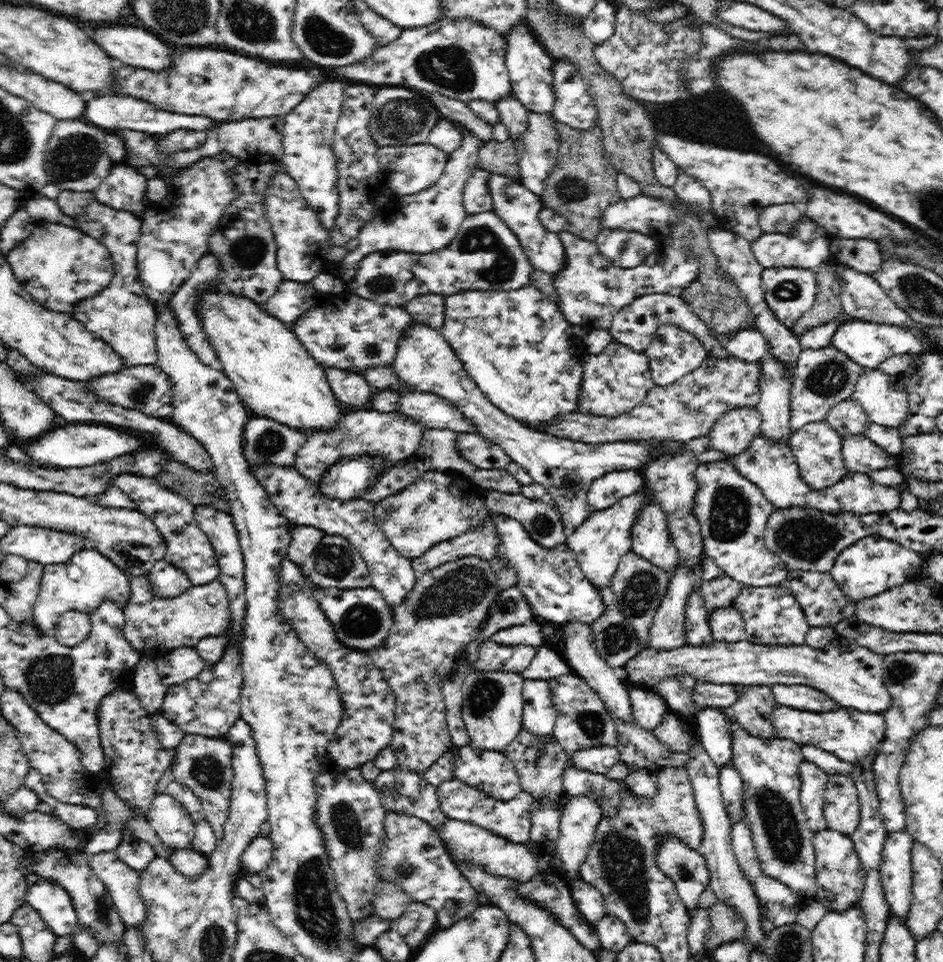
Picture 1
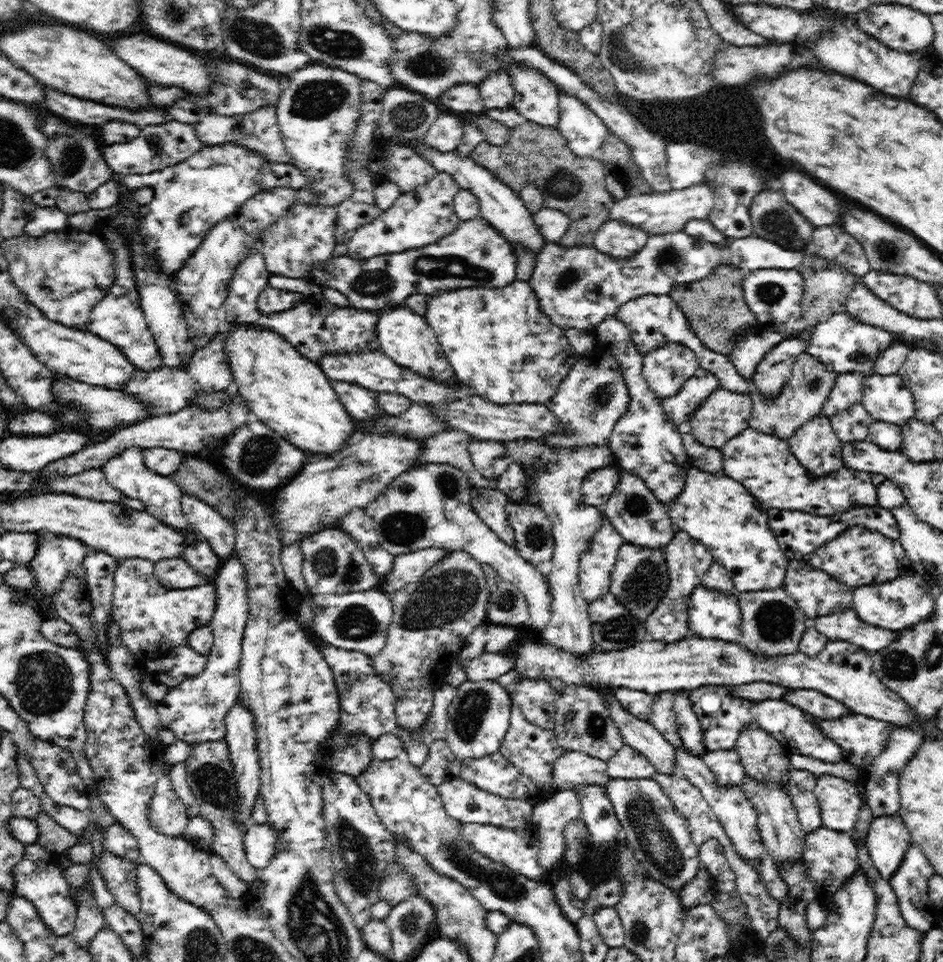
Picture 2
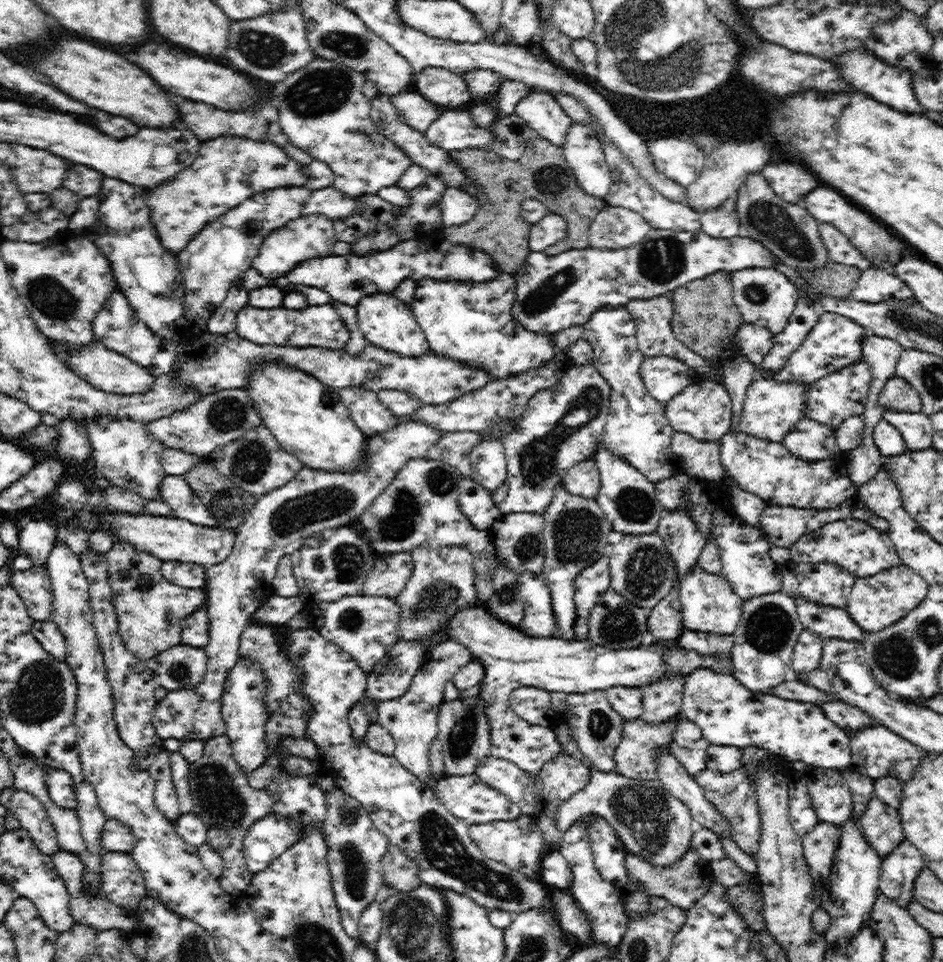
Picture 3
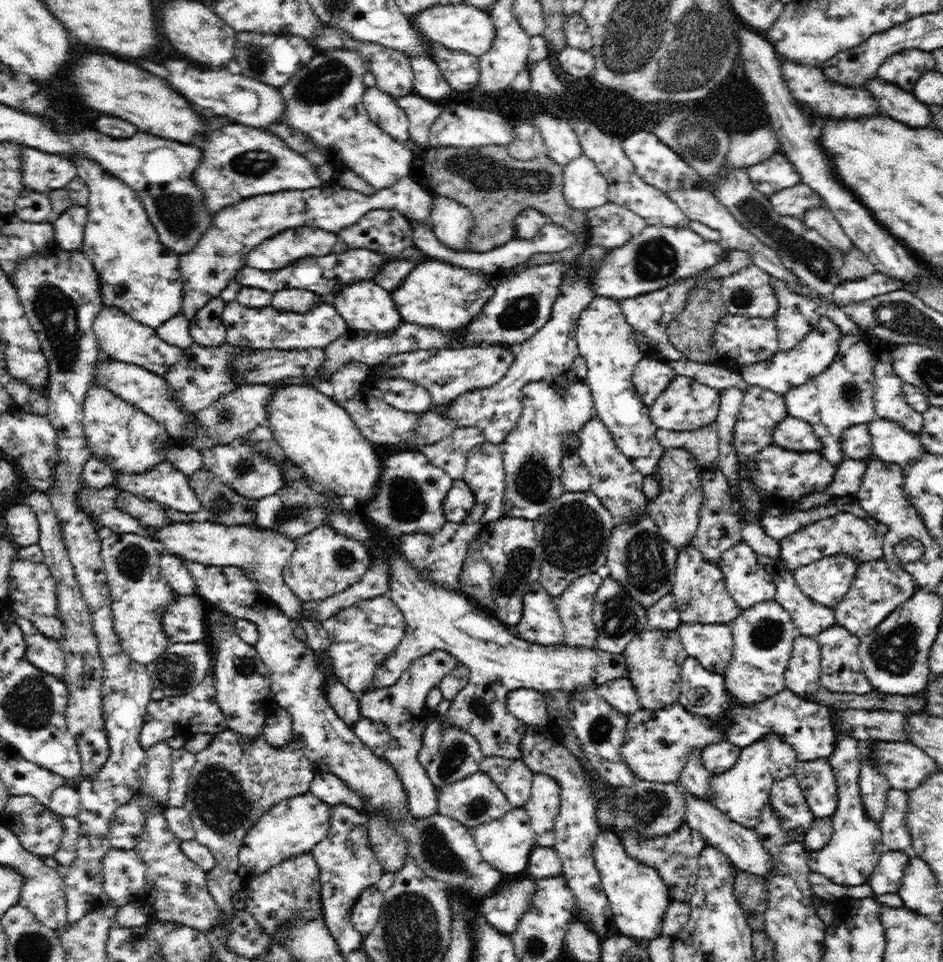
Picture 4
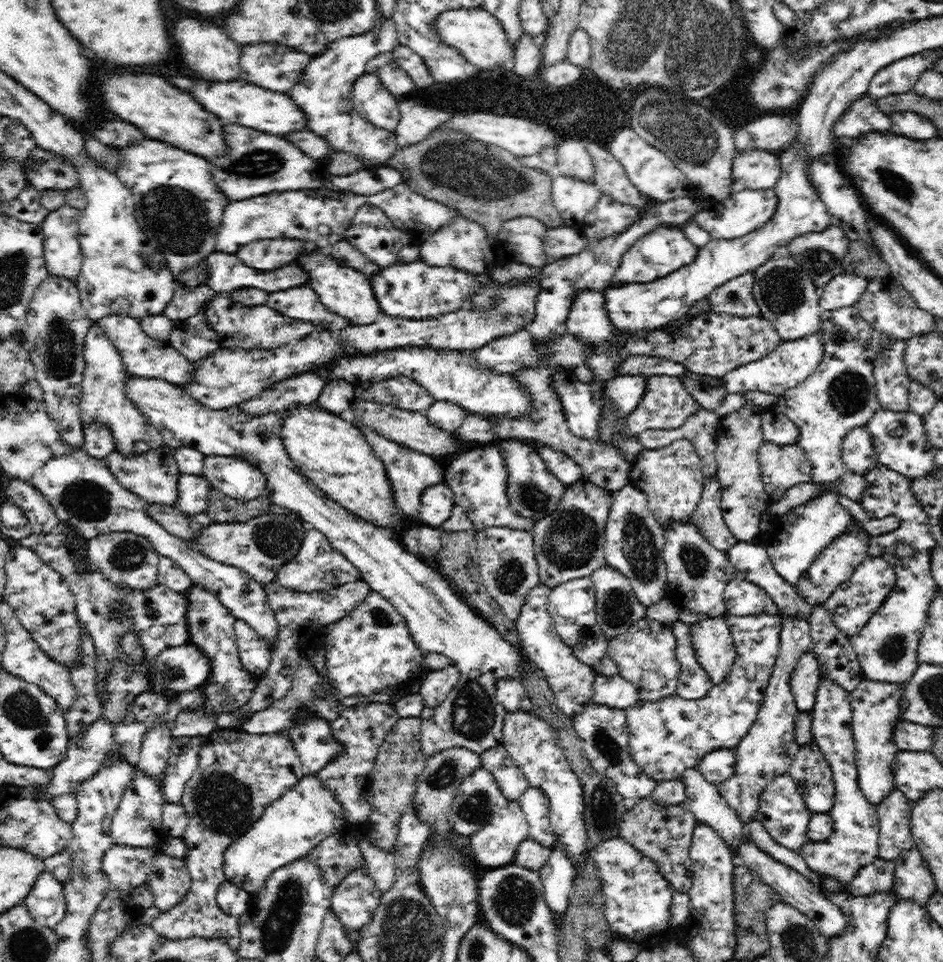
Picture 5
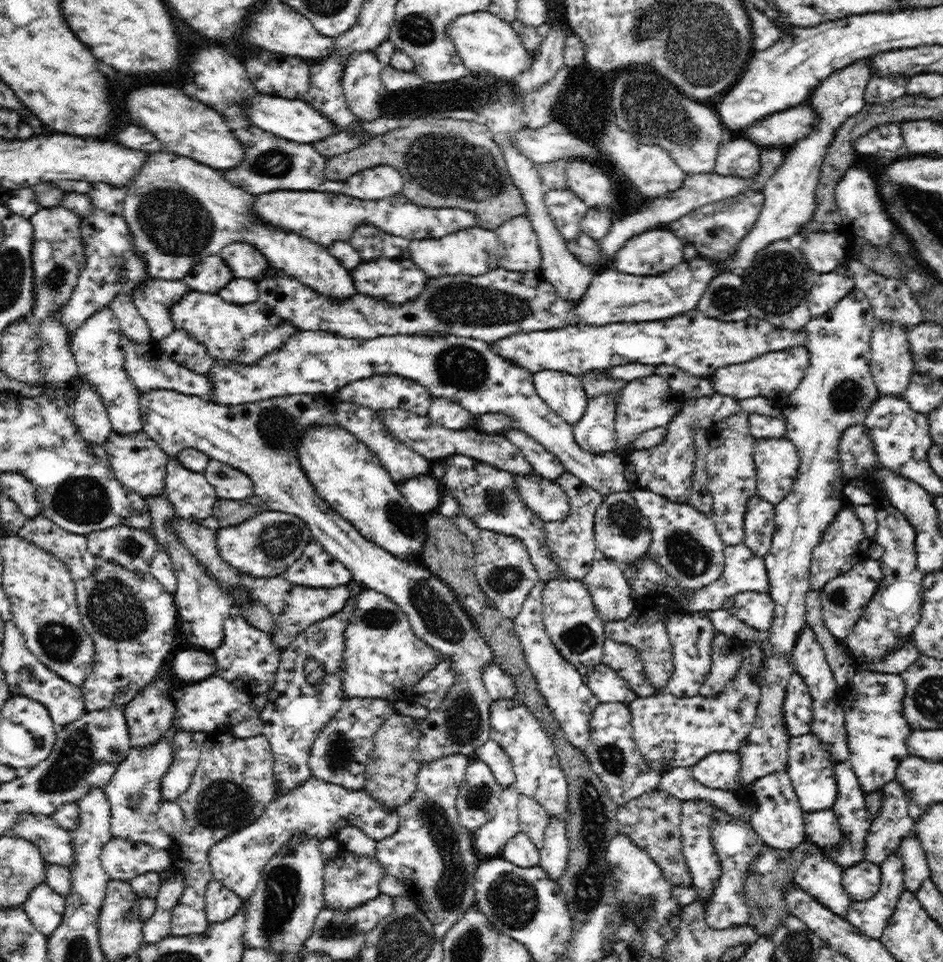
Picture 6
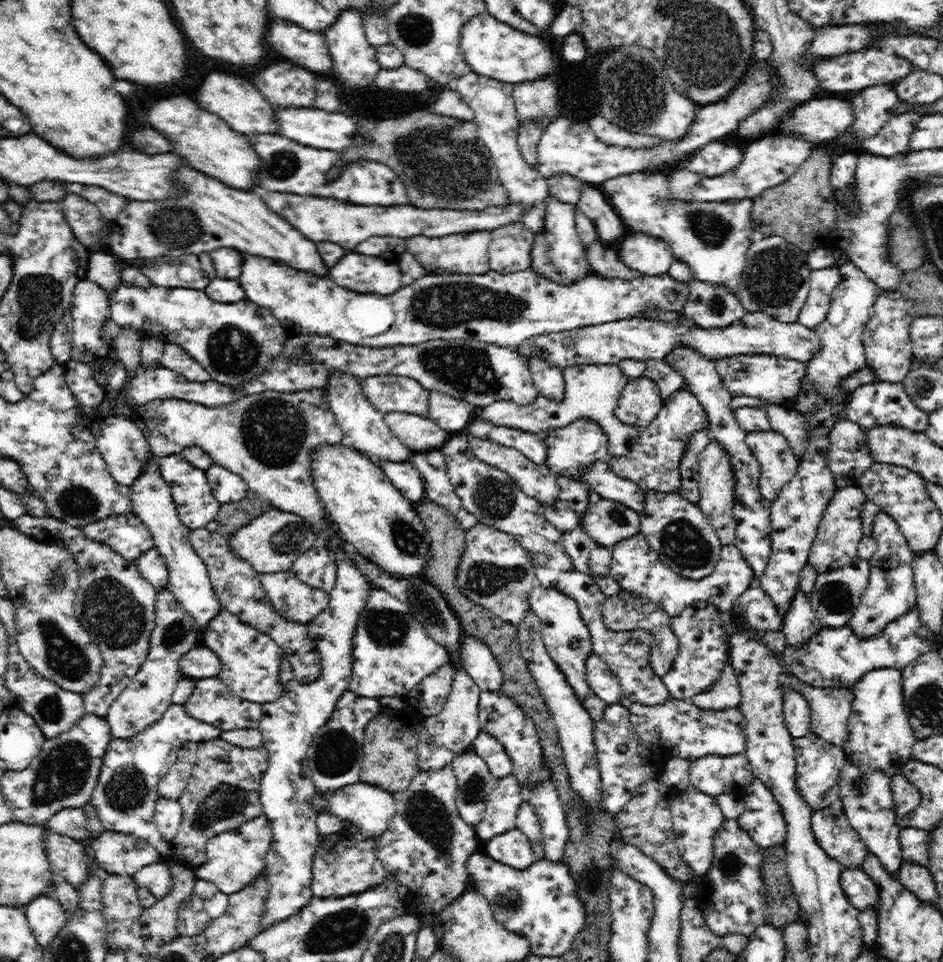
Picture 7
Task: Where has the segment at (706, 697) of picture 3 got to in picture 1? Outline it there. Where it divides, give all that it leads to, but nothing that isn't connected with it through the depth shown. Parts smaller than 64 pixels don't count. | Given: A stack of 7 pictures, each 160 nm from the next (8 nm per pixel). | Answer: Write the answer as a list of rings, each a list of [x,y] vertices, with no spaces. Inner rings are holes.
[[[712,707],[701,708],[695,716],[699,741],[718,768],[728,766],[732,760],[732,738],[727,730],[727,718],[725,710]]]

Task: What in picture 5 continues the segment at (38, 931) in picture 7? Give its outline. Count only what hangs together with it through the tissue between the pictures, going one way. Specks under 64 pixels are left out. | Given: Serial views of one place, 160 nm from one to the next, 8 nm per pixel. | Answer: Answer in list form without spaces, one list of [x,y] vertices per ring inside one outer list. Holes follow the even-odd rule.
[[[44,871],[37,876],[22,904],[27,907],[34,921],[44,927],[56,929],[66,914],[63,885],[52,873]]]

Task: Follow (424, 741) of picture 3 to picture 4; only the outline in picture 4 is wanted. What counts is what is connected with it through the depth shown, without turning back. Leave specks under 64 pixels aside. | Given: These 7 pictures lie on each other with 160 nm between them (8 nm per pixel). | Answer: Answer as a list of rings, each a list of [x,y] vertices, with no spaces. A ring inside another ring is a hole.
[[[434,650],[417,658],[402,671],[401,678],[394,686],[378,687],[377,690],[365,691],[359,695],[361,716],[384,723],[390,731],[391,745],[384,757],[402,778],[402,785],[409,790],[411,814],[415,814],[419,821],[438,813],[438,790],[428,779],[425,767],[419,761],[423,728],[426,724],[433,723],[436,716],[435,711],[425,709],[426,695],[458,664],[460,663],[451,654],[443,650]]]

